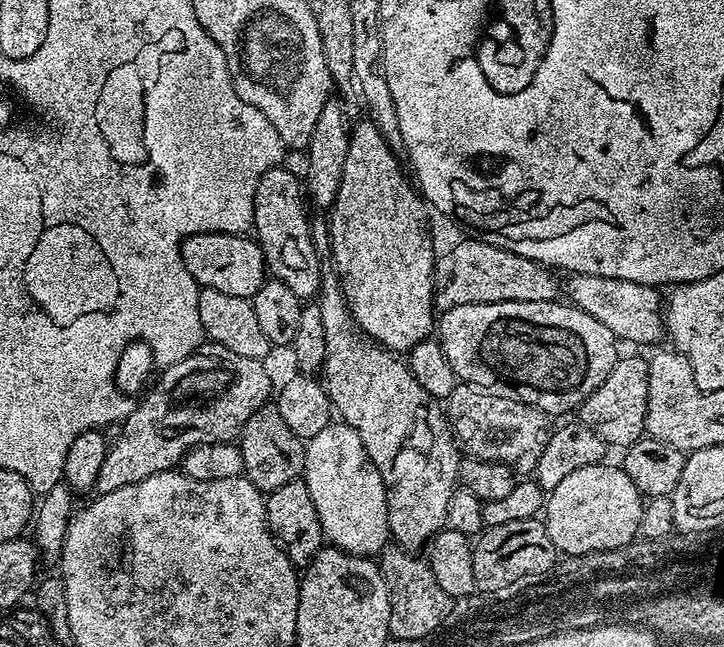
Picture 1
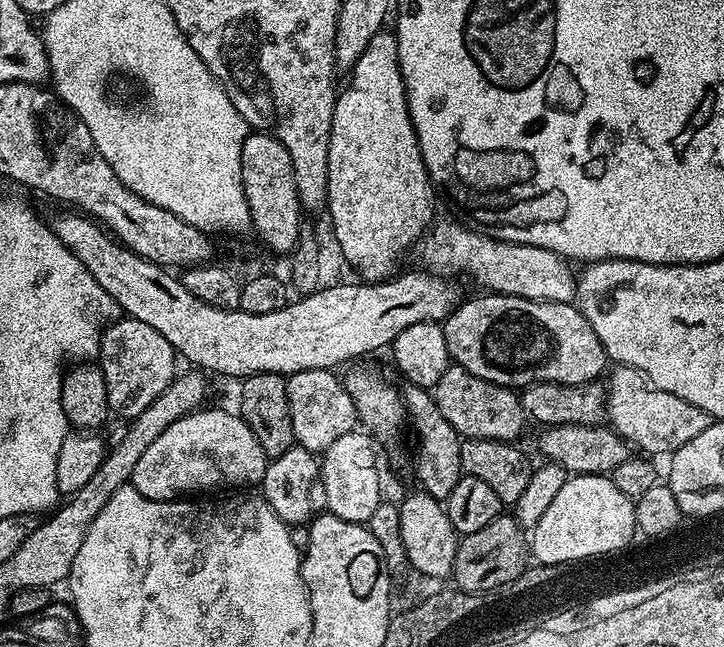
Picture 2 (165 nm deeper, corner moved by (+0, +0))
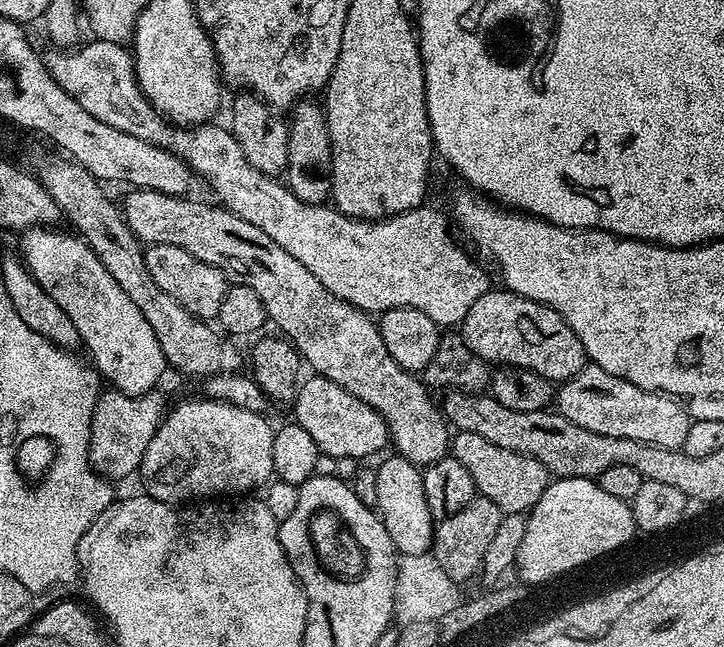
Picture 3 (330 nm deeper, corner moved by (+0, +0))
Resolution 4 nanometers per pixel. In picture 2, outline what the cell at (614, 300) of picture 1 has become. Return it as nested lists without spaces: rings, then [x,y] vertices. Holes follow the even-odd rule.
[[[438,224],[422,240],[425,269],[437,274],[461,272],[477,280],[484,287],[481,289],[502,296],[545,300],[555,304],[571,304],[577,299],[577,273],[572,273],[573,265],[556,252],[546,250],[539,243],[511,244],[508,240],[495,240],[492,236],[471,232],[460,224]]]

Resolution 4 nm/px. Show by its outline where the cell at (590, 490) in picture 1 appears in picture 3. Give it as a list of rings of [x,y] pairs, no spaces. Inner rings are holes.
[[[559,478],[549,483],[548,489],[526,516],[526,532],[522,534],[522,544],[518,546],[516,565],[519,566],[528,580],[552,576],[552,572],[560,572],[560,568],[568,568],[568,564],[580,564],[580,560],[595,561],[595,554],[618,543],[628,531],[634,530],[635,520],[629,501],[614,498],[614,494],[606,494],[595,479]]]

